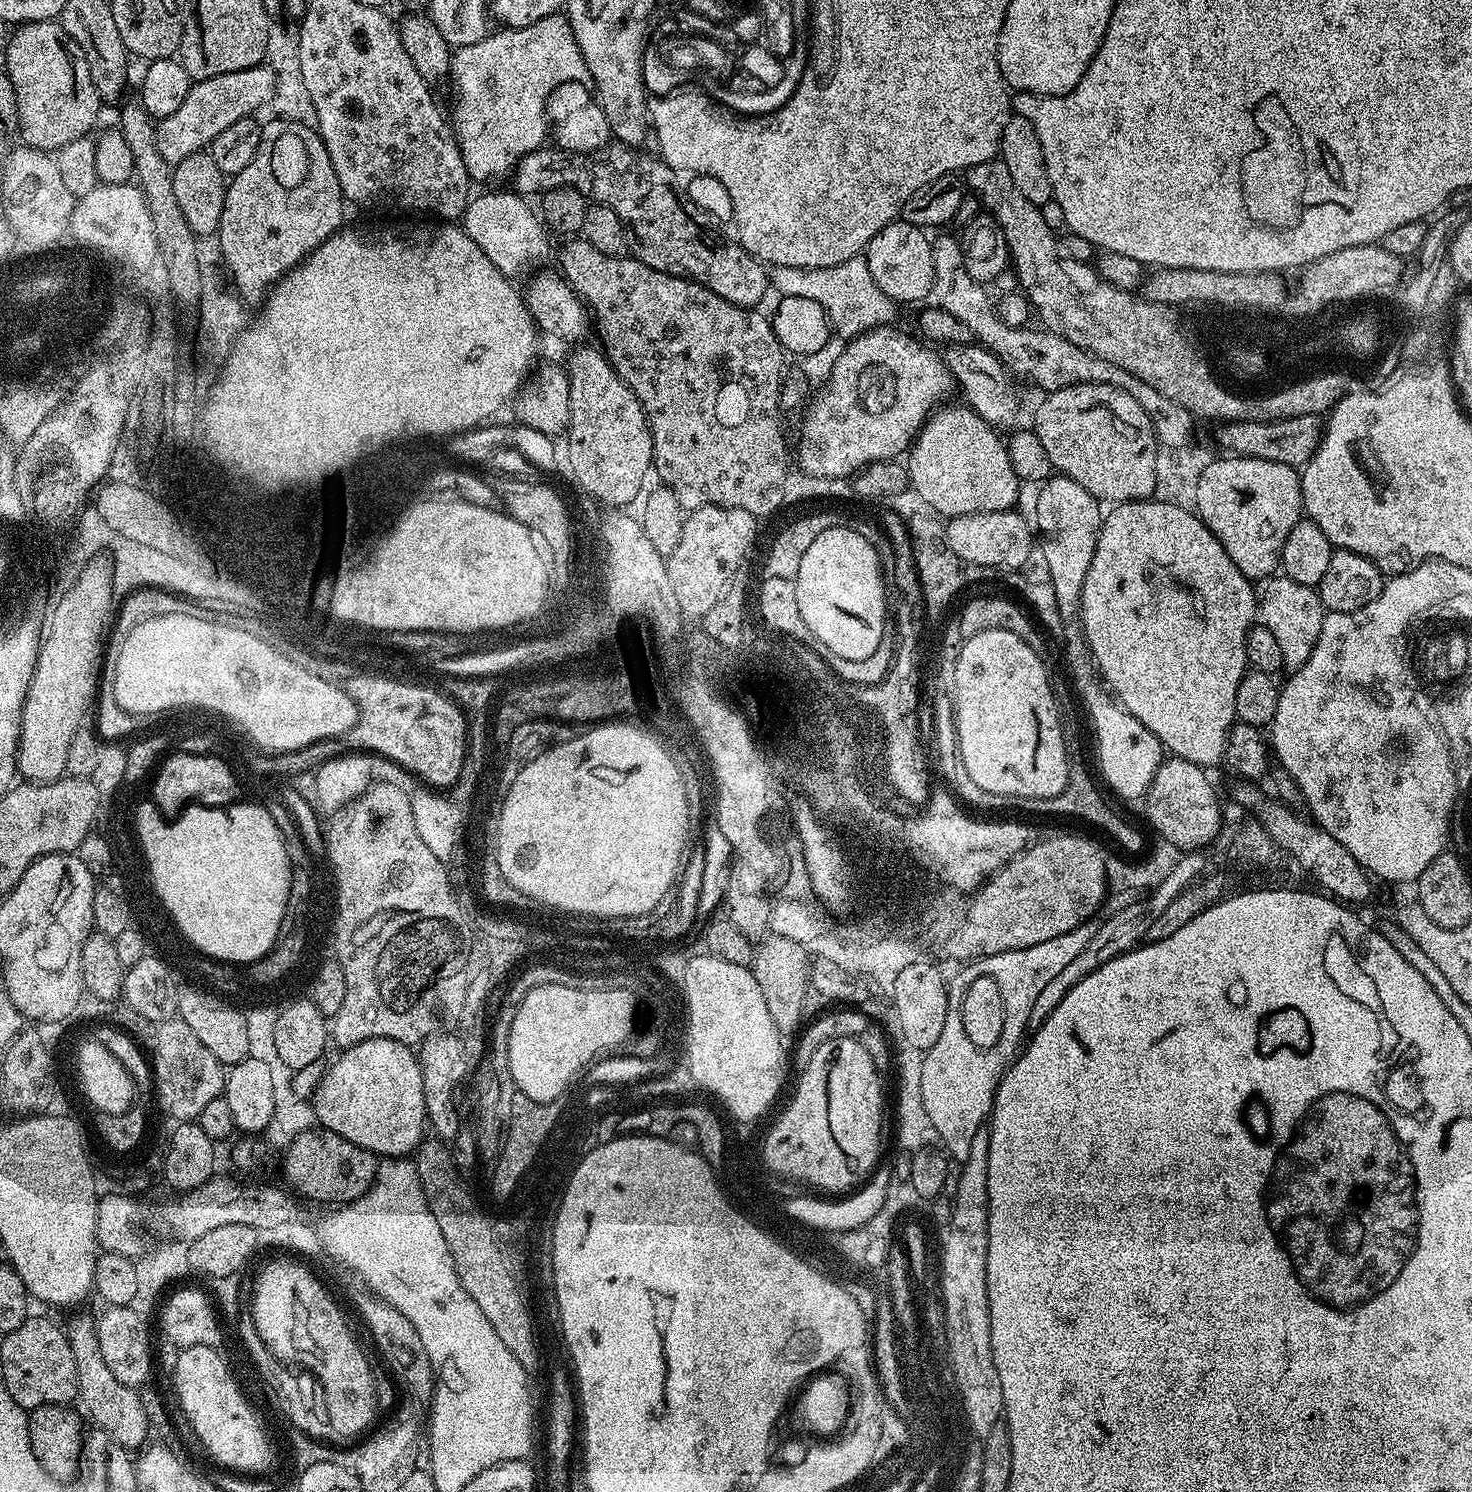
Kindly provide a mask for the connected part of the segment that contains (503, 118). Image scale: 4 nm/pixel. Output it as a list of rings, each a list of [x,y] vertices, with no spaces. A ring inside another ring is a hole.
[[[567,15],[547,16],[538,18],[538,22],[530,22],[530,26],[504,26],[499,30],[501,32],[493,31],[482,38],[482,42],[462,46],[452,53],[450,82],[456,86],[456,105],[452,108],[452,116],[450,112],[450,123],[462,158],[471,161],[472,152],[476,155],[476,164],[474,160],[470,168],[473,181],[496,180],[504,175],[507,177],[523,156],[545,147],[550,136],[548,95],[566,82],[584,82],[589,79],[586,58],[582,58],[582,50],[574,38],[574,30]]]

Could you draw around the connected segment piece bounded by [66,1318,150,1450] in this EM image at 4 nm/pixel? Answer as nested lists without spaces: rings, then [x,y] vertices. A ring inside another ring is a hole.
[[[78,1318],[66,1324],[70,1350],[74,1354],[75,1374],[78,1376],[79,1390],[77,1392],[92,1424],[111,1435],[123,1448],[129,1450],[141,1449],[147,1441],[150,1431],[150,1414],[140,1403],[141,1393],[119,1383],[106,1366],[101,1347],[96,1338],[95,1321],[90,1318]]]

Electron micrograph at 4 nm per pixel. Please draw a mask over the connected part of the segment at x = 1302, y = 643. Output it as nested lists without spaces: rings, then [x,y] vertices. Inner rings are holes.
[[[1283,574],[1269,579],[1263,588],[1258,596],[1259,623],[1266,630],[1270,630],[1270,634],[1274,634],[1282,650],[1284,668],[1298,669],[1310,658],[1318,642],[1318,634],[1322,634],[1326,609],[1320,600],[1319,591],[1310,586],[1302,586],[1302,582],[1294,582],[1289,576]]]

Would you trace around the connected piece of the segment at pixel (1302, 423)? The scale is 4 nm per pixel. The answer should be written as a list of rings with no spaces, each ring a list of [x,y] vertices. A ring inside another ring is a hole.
[[[1302,414],[1302,418],[1286,418],[1285,420],[1230,420],[1219,425],[1216,440],[1228,454],[1253,456],[1259,460],[1282,462],[1297,470],[1303,469],[1308,459],[1316,453],[1320,439],[1324,437],[1325,421],[1314,414]]]

